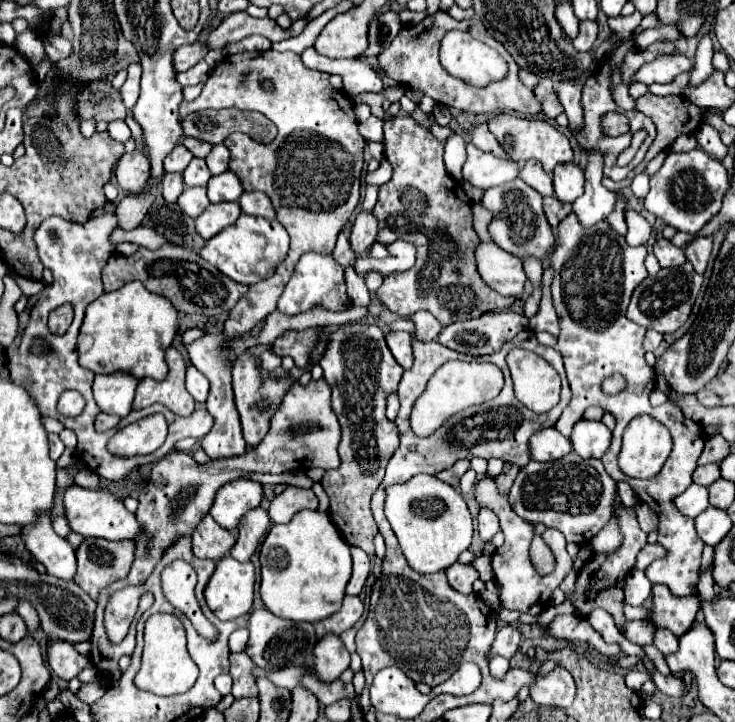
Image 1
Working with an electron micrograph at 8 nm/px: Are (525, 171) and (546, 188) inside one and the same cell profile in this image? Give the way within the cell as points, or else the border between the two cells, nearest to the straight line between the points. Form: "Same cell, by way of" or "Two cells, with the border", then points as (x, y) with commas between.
Same cell, by way of (535, 179)

